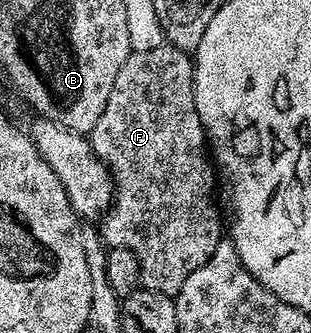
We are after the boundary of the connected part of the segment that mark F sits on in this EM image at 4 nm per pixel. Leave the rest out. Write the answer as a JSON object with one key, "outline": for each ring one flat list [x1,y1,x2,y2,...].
{"outline":[[163,42,152,50,131,51,129,58,120,66,120,74,116,74,116,83,112,85,112,94,108,94,108,102,104,106,104,114,96,118,96,126,88,134,92,150,106,163,110,176,114,180,114,199,108,211,101,217,100,235,107,249,127,248,136,254,136,262,140,262,141,287,149,292,159,292,165,296,177,296,180,286,184,286,188,274,200,270,208,258,212,258,212,250,224,239,224,220,218,217,218,208,214,205,216,196,216,172,212,167,212,157,208,151,206,132,200,122,200,114,196,114,196,98,194,97,194,61,191,53,177,48,175,44]]}

